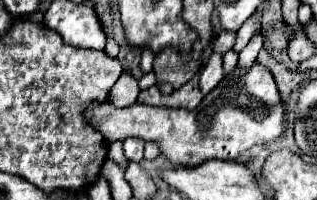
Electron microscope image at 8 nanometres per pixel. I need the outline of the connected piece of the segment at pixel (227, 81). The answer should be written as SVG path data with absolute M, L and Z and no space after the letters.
M257 62L247 72L235 68L195 110L157 108L141 102L117 108L107 102L99 106L91 104L87 114L91 116L89 122L107 138L107 142L139 136L145 142L155 142L173 166L199 166L213 158L235 160L237 154L249 150L253 144L275 140L285 130L285 110L275 78Z

